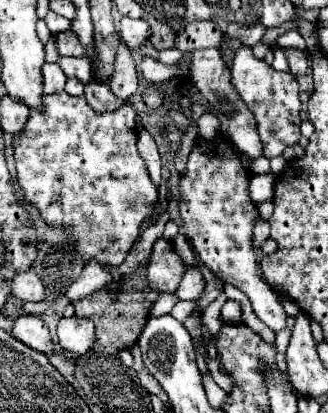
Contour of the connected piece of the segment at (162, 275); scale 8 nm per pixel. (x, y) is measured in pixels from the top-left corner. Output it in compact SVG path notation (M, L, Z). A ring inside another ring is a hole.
M157 239L153 245L153 255L147 265L147 279L153 289L159 293L175 293L179 281L185 273L185 267L175 253L173 245L165 239Z

